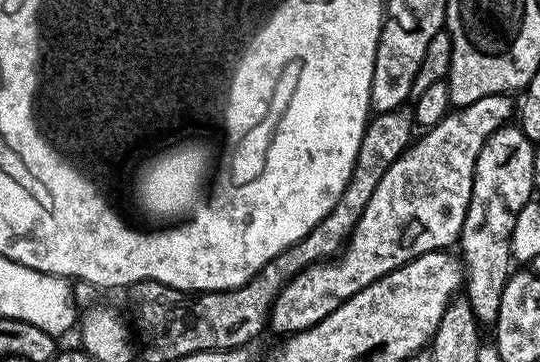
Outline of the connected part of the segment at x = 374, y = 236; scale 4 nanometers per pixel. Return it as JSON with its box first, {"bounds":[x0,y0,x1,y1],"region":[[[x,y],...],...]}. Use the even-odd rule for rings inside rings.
{"bounds":[269,95,517,336],"region":[[[512,95],[485,96],[468,106],[452,109],[436,126],[430,127],[424,133],[427,134],[424,138],[416,137],[413,144],[408,146],[403,155],[389,168],[389,172],[381,176],[381,184],[377,184],[369,204],[365,204],[365,212],[361,212],[361,220],[357,220],[341,253],[330,260],[316,262],[314,266],[306,266],[300,274],[295,274],[280,288],[269,311],[270,329],[277,330],[283,334],[281,336],[290,336],[298,334],[301,330],[308,330],[310,326],[325,320],[329,312],[341,308],[341,304],[345,304],[347,298],[361,292],[361,288],[401,268],[409,260],[425,252],[454,247],[465,224],[465,212],[469,208],[469,196],[473,192],[477,156],[485,140],[489,140],[489,136],[502,126],[508,125],[516,110],[517,106]]]}

